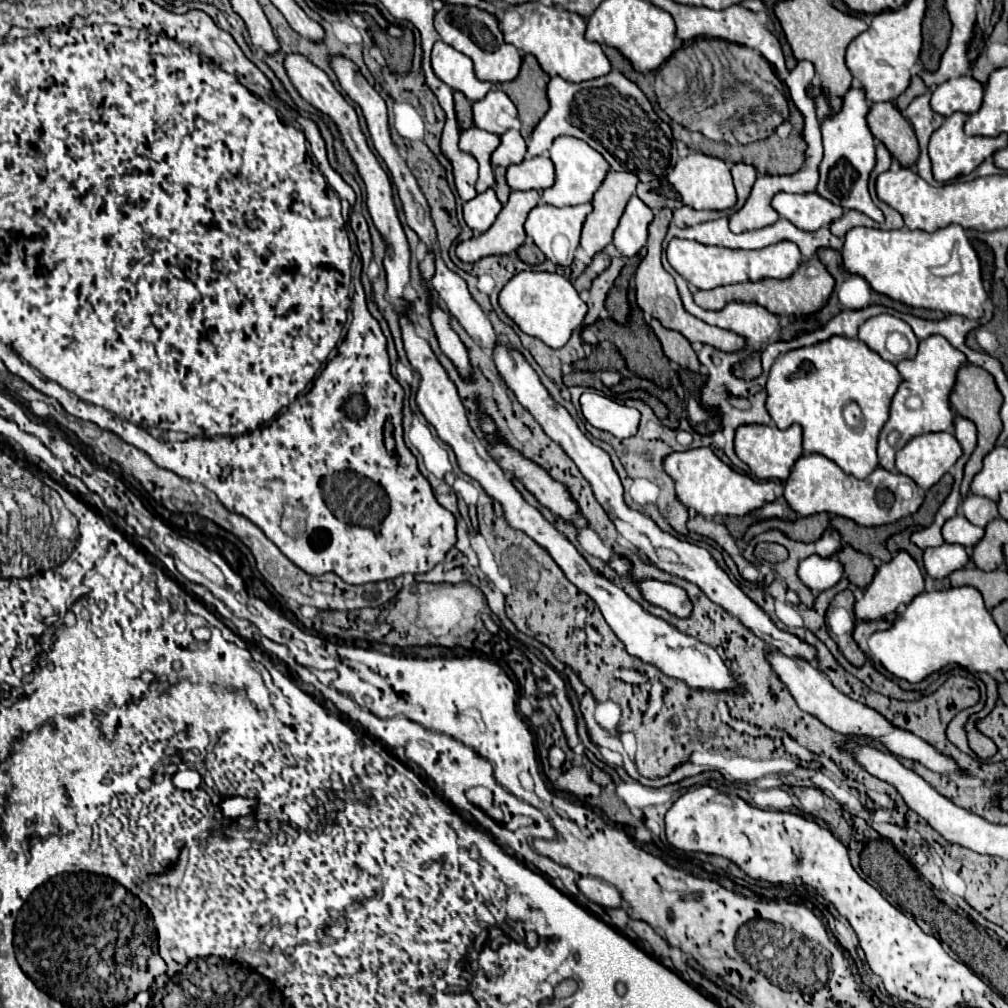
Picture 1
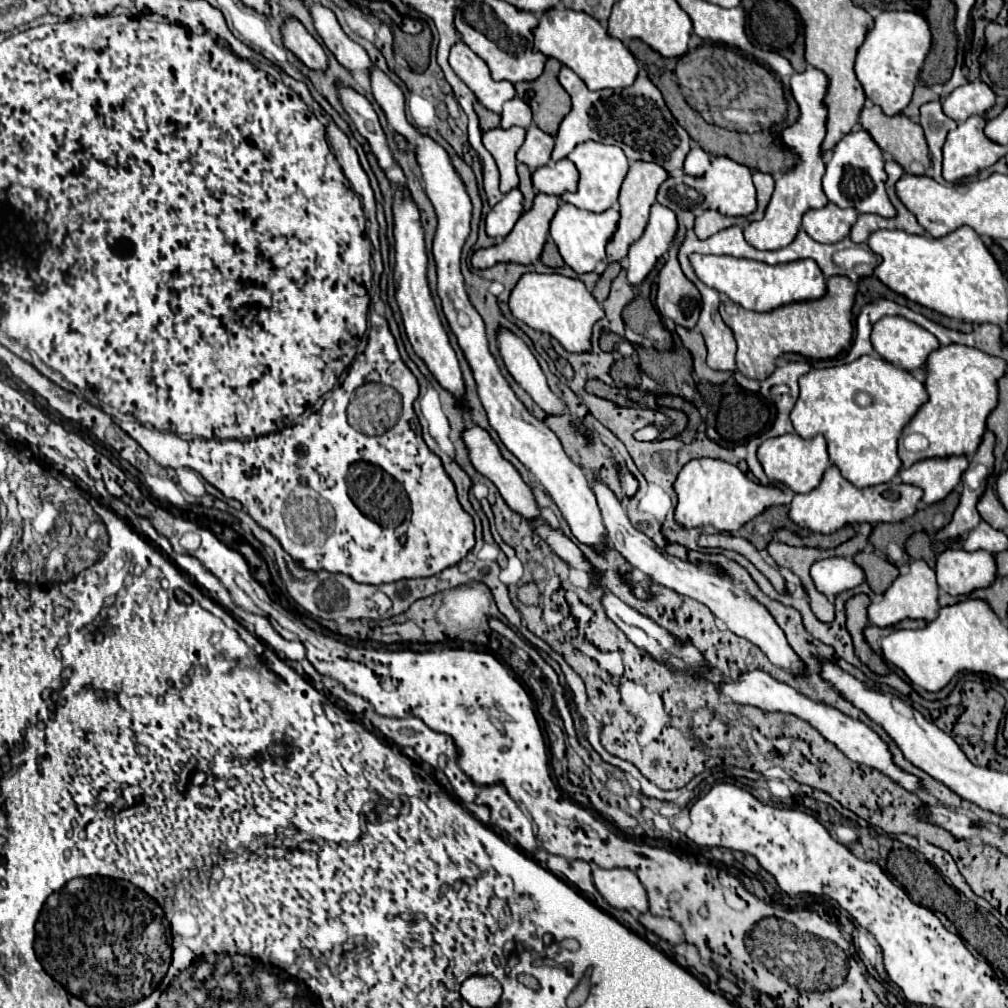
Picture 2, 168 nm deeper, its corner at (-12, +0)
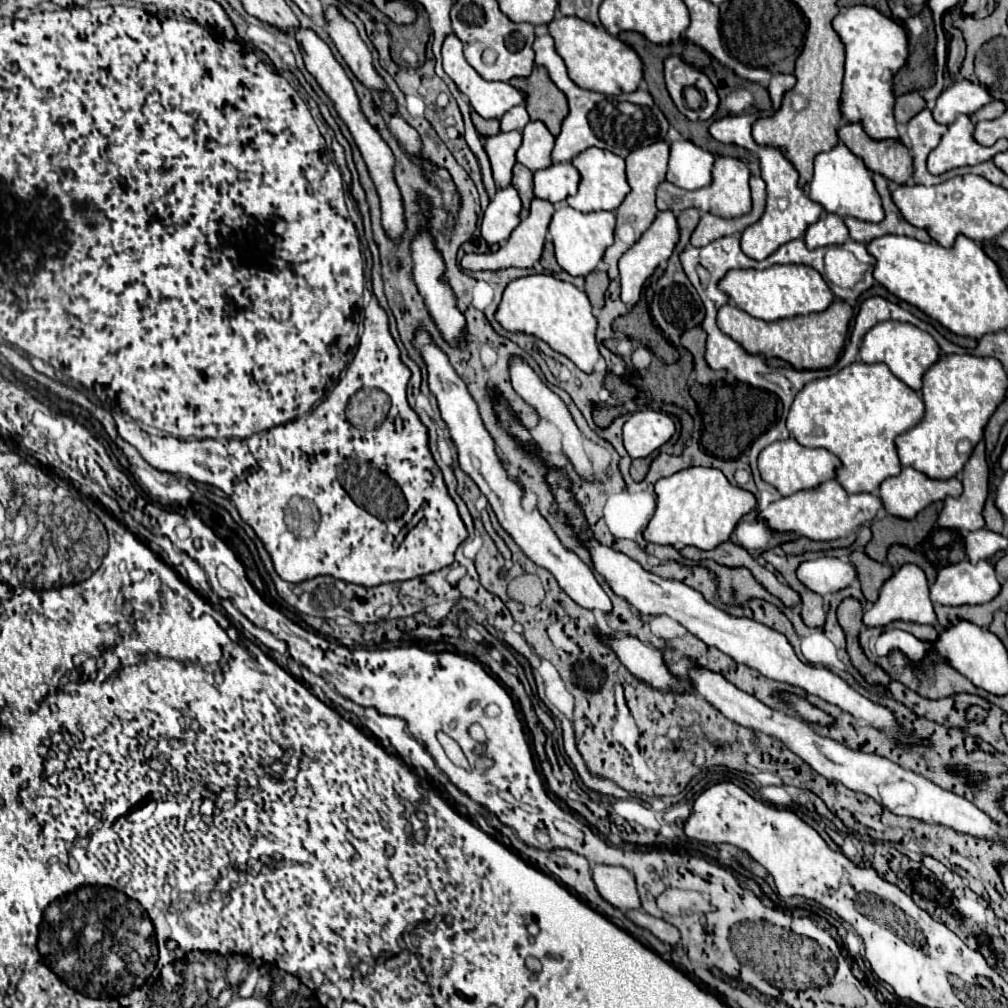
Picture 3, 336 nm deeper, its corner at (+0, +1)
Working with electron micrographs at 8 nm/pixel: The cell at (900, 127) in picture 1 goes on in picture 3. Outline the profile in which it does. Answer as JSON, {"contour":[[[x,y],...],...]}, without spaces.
{"contour":[[[843,121],[839,127],[841,141],[865,161],[867,169],[881,173],[895,183],[907,183],[913,175],[913,157],[901,139],[871,139],[861,123]]]}

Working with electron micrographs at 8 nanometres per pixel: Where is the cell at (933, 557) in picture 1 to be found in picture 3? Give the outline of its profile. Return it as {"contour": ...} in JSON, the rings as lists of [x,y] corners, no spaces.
{"contour":[[[963,559],[961,563],[943,567],[937,573],[937,579],[929,591],[931,591],[931,601],[941,603],[941,605],[963,605],[963,603],[981,605],[981,603],[991,601],[991,597],[995,597],[999,593],[999,579],[997,579],[993,563],[989,563],[989,561],[971,563],[969,559]]]}

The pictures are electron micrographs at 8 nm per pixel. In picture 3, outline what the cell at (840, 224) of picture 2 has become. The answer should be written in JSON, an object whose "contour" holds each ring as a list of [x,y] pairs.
{"contour":[[[825,213],[819,221],[811,223],[805,229],[803,241],[809,249],[827,247],[827,245],[843,245],[843,241],[849,237],[847,227],[843,223],[843,217],[835,213]]]}

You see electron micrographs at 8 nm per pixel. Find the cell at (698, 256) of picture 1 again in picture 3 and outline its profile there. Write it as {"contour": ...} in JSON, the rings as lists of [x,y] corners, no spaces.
{"contour":[[[773,265],[769,269],[731,269],[725,277],[719,279],[717,287],[727,293],[727,297],[745,313],[763,319],[775,321],[795,315],[807,315],[813,311],[823,311],[835,299],[823,277],[807,265]]]}

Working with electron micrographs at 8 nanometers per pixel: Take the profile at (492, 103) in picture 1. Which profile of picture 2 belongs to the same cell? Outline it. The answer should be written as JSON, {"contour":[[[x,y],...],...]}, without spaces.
{"contour":[[[513,98],[505,102],[503,112],[501,112],[501,128],[511,128],[511,126],[523,126],[527,128],[531,124],[531,108],[521,100]]]}

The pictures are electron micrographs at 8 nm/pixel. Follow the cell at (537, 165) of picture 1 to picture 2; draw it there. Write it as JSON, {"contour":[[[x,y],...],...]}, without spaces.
{"contour":[[[569,158],[559,162],[549,162],[533,172],[533,186],[537,192],[561,196],[563,192],[575,192],[579,182],[579,172]]]}

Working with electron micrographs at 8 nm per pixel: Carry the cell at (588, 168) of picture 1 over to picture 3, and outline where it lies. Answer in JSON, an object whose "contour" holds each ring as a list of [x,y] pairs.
{"contour":[[[589,147],[583,153],[579,153],[577,157],[573,157],[571,163],[573,163],[573,167],[577,167],[579,175],[581,175],[577,195],[567,197],[567,203],[573,209],[577,209],[581,213],[591,213],[591,211],[613,211],[621,205],[621,201],[629,193],[629,185],[625,179],[625,163],[621,157],[613,155],[607,149]]]}

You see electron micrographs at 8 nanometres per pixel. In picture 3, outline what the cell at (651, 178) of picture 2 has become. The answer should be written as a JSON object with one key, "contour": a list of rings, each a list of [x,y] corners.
{"contour":[[[659,141],[655,145],[647,145],[643,149],[635,149],[633,153],[627,155],[625,159],[625,173],[627,173],[627,183],[631,187],[631,191],[627,193],[627,197],[623,199],[623,203],[617,207],[615,215],[617,215],[617,229],[615,229],[615,243],[611,247],[605,249],[603,261],[607,265],[607,273],[609,279],[617,277],[617,261],[619,257],[641,237],[641,233],[653,223],[655,215],[657,215],[657,207],[655,207],[655,189],[657,185],[665,179],[665,171],[667,171],[667,157],[669,157],[669,145],[667,141]]]}

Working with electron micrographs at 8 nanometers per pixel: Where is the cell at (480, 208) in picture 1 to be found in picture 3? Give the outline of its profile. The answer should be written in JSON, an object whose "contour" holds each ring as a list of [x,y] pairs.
{"contour":[[[509,185],[505,189],[497,189],[489,207],[483,212],[481,237],[489,245],[505,241],[519,223],[519,211],[521,199],[513,187]]]}

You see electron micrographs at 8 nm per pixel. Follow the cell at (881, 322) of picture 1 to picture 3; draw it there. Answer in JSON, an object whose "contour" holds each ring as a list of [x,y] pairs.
{"contour":[[[883,321],[871,327],[861,343],[863,363],[885,363],[895,377],[899,377],[915,391],[921,387],[923,373],[937,361],[937,357],[939,357],[939,345],[935,343],[935,339],[927,331],[921,331],[915,325],[901,321]]]}

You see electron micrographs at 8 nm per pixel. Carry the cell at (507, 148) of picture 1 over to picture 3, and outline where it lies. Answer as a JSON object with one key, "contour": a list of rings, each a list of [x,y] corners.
{"contour":[[[541,121],[527,123],[521,131],[523,143],[517,149],[517,163],[529,167],[531,171],[539,171],[551,165],[551,149],[555,143],[555,137],[547,131],[547,127]]]}

